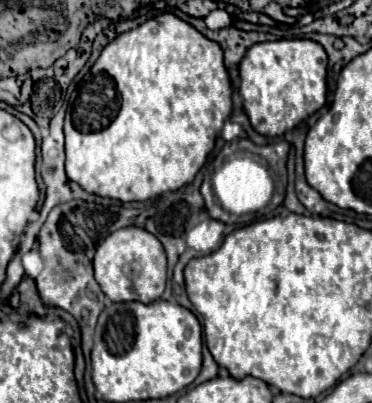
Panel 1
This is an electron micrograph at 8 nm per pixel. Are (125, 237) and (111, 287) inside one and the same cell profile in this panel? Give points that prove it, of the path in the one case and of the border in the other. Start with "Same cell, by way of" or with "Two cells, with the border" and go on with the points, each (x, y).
Same cell, by way of (111, 245), (99, 277)

